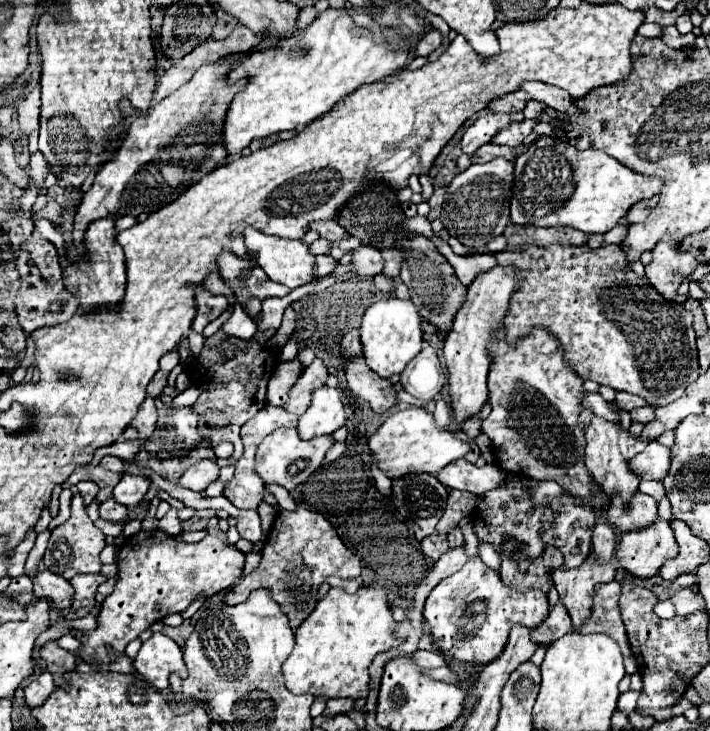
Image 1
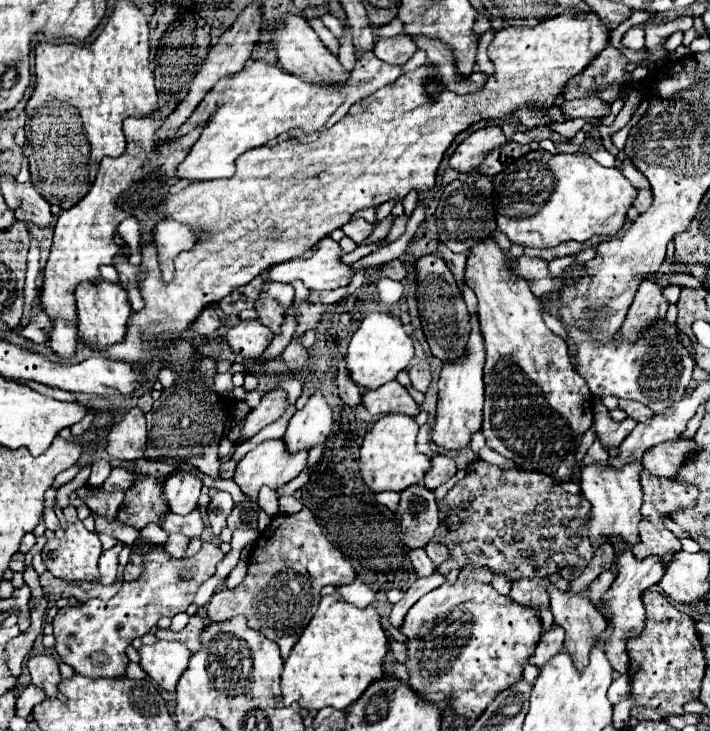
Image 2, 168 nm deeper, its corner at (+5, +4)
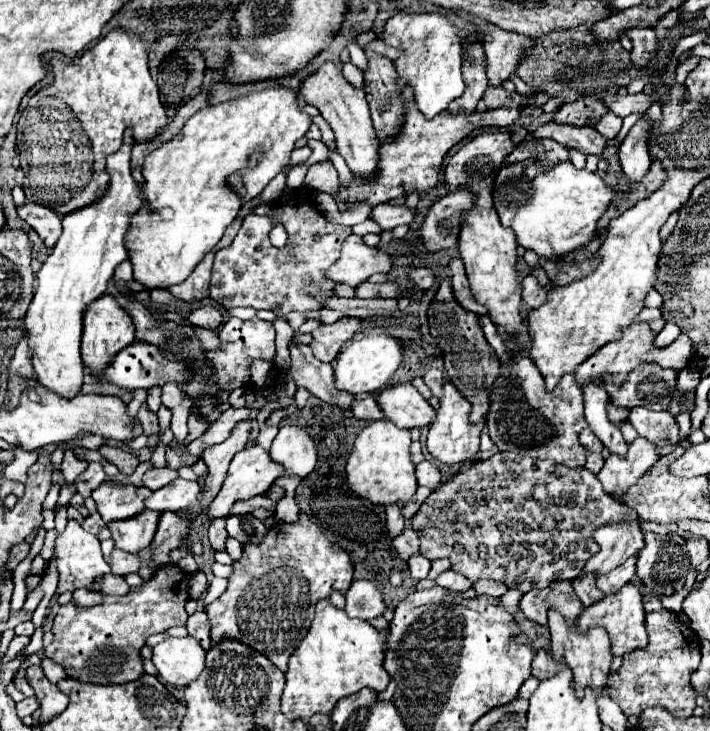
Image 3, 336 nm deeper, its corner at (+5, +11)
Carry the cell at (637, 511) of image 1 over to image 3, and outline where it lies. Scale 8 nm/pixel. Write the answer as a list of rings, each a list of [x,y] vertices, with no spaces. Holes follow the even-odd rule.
[[[647,532],[645,548],[637,554],[637,576],[641,582],[659,596],[669,596],[683,588],[689,570],[689,554],[681,536],[665,538],[661,534]]]

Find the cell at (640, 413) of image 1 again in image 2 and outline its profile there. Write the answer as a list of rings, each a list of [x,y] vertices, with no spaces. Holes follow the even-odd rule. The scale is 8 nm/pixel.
[[[597,397],[595,405],[593,405],[593,425],[591,429],[595,431],[595,435],[599,437],[601,445],[607,449],[615,449],[623,443],[623,439],[633,431],[637,423],[633,423],[633,419],[625,419],[621,423],[613,421],[609,415],[605,415],[605,405],[603,401]]]

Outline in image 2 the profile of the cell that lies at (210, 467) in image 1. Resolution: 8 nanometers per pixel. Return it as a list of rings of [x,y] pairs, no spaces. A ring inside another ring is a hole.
[[[171,475],[163,485],[165,503],[173,513],[187,515],[197,509],[201,481],[195,475]]]

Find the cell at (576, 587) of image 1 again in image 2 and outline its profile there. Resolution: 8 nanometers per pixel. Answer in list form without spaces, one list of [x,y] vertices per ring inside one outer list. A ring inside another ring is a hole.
[[[549,585],[549,607],[555,619],[555,625],[561,627],[565,631],[565,651],[571,655],[575,667],[579,671],[583,671],[589,663],[589,653],[593,647],[597,647],[601,633],[607,629],[607,621],[601,615],[601,611],[589,601],[589,593],[581,593],[581,595],[573,595],[573,593],[561,593],[557,591],[553,585]]]

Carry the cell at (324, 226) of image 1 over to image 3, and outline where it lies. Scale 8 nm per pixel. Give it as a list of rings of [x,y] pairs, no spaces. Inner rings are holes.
[[[379,204],[373,208],[371,220],[379,224],[383,232],[393,230],[395,226],[409,224],[415,216],[415,210],[409,210],[407,206],[391,206],[391,204]]]

